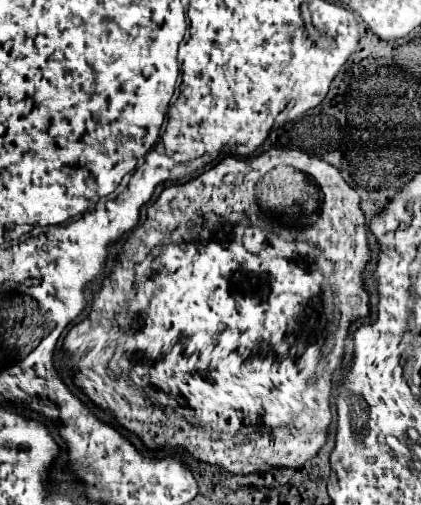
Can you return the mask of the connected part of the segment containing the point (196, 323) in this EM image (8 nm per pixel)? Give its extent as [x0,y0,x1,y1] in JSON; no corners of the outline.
[64,147,372,475]

